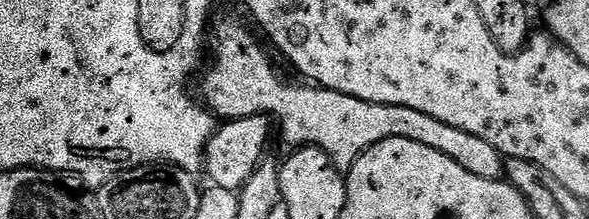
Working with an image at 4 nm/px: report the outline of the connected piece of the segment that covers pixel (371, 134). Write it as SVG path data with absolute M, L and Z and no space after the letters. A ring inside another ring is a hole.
M213 17L210 22L210 50L212 46L212 63L203 71L204 83L200 86L199 97L203 105L211 110L213 115L220 120L231 120L237 117L238 112L273 112L280 117L278 130L284 133L284 138L289 142L289 147L316 146L330 156L330 160L341 172L346 172L374 144L384 138L405 138L418 140L418 144L426 144L426 148L434 148L442 152L442 156L450 156L454 164L462 164L466 172L474 176L482 176L486 180L500 178L504 173L505 157L497 152L494 144L486 144L479 136L470 136L470 132L462 132L462 128L450 128L450 124L442 124L442 120L434 120L434 116L426 116L422 112L414 112L414 108L401 106L387 106L374 104L366 100L358 100L354 96L346 96L342 92L325 90L315 84L300 84L304 86L291 86L280 79L274 63L268 59L266 51L260 47L261 39L252 35L253 27L240 18Z

